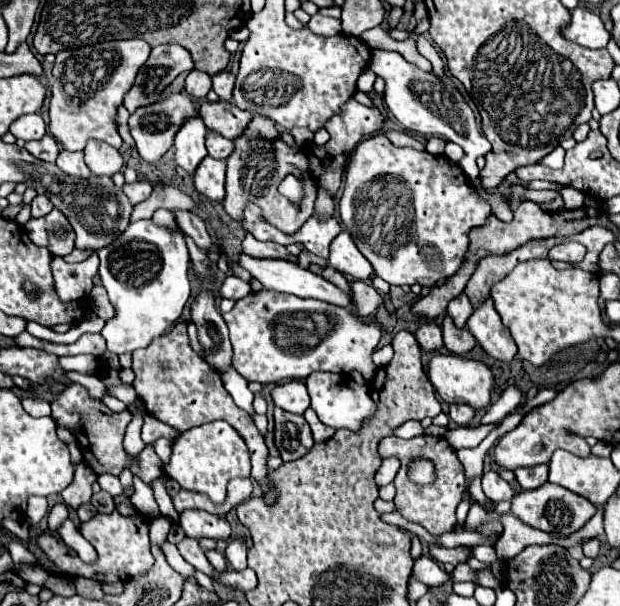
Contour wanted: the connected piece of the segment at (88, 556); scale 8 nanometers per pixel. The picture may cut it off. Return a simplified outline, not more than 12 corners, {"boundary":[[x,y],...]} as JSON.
{"boundary":[[66,518],[58,536],[84,560],[94,562],[96,550]]}

